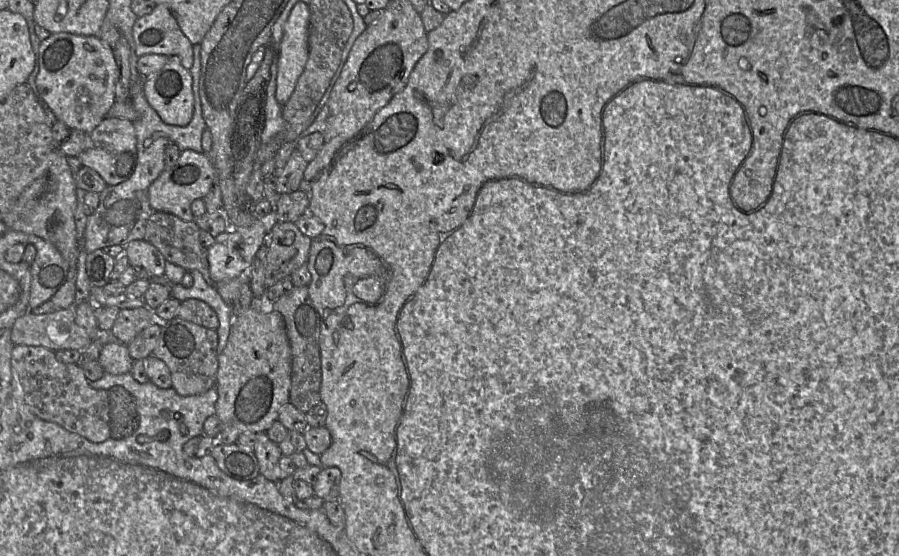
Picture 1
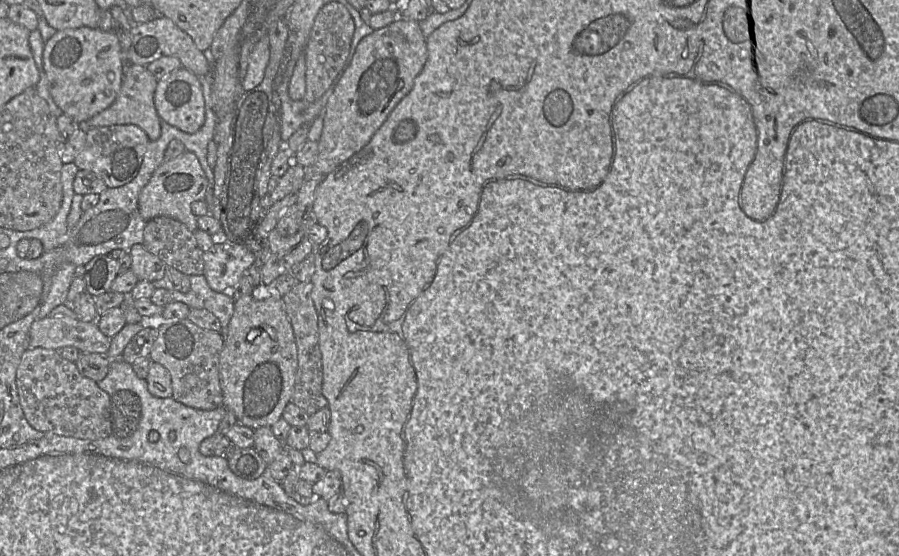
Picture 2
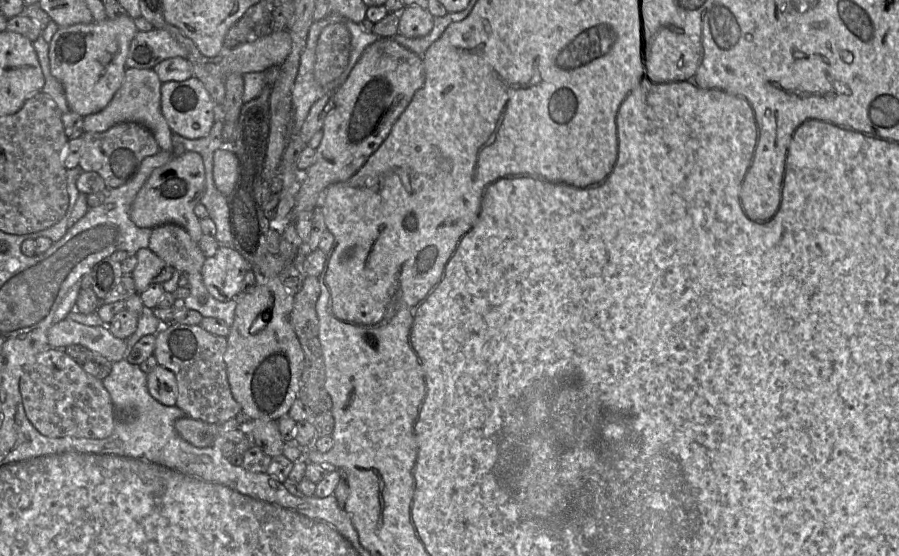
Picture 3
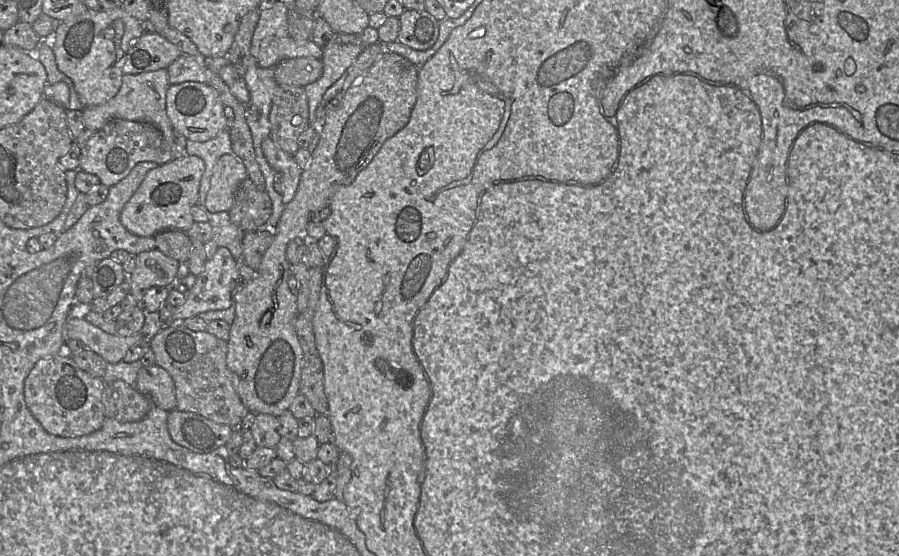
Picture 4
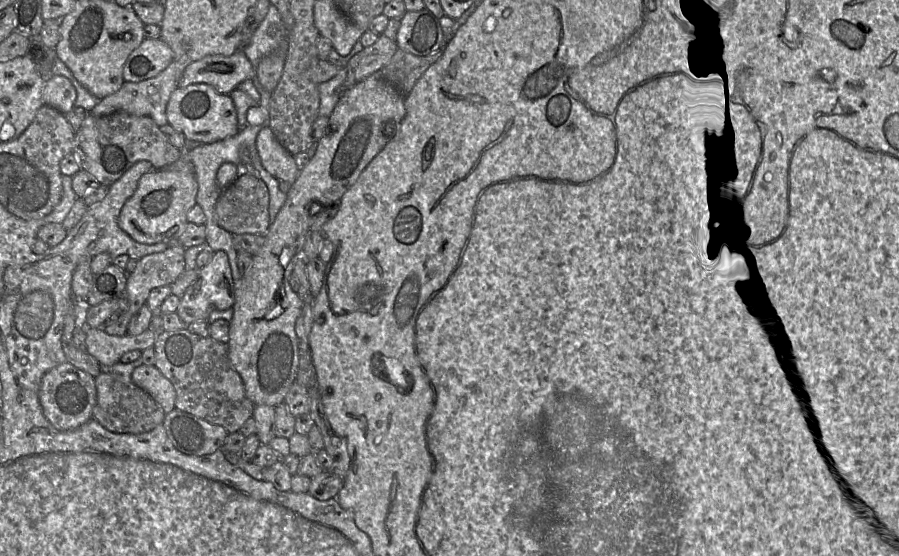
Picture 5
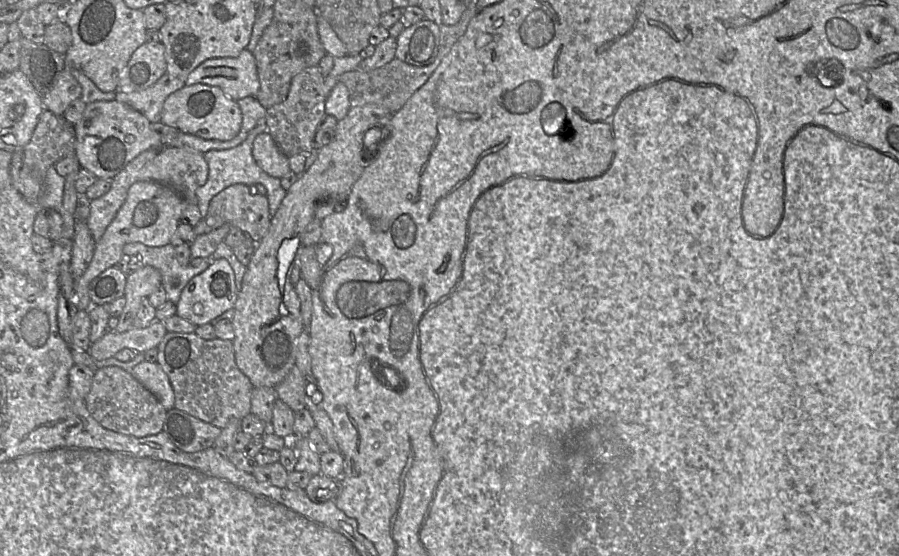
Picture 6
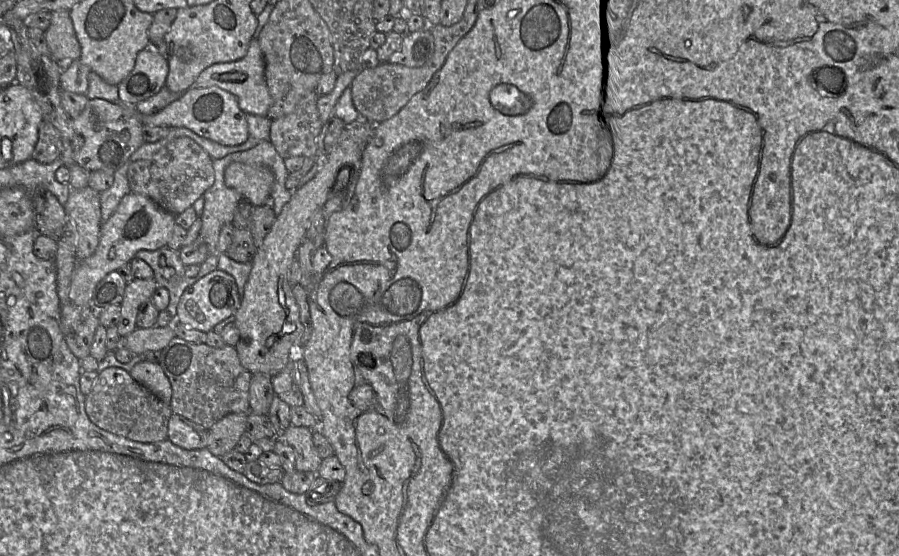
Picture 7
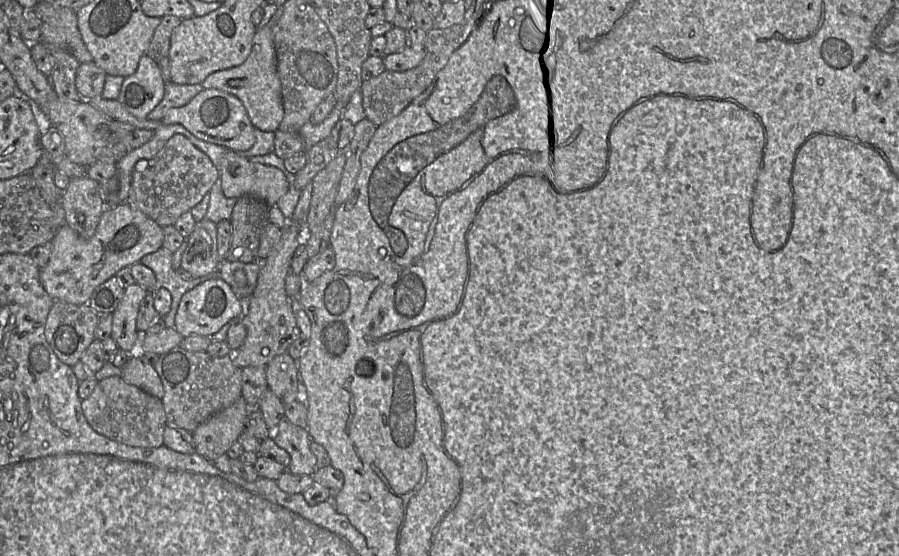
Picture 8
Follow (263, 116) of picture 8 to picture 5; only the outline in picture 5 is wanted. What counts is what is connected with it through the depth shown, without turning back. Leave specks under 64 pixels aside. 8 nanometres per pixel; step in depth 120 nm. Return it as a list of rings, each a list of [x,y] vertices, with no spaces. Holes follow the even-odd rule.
[[[237,50],[231,56],[206,56],[189,64],[178,82],[178,87],[204,83],[221,94],[229,95],[243,81],[253,80],[255,77],[255,67],[243,50]]]

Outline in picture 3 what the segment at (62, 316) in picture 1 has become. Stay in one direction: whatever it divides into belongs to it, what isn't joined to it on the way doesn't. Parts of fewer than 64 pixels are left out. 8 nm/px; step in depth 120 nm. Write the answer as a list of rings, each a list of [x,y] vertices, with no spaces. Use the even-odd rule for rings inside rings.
[[[68,318],[49,328],[47,340],[51,347],[58,349],[72,344],[82,345],[111,363],[125,359],[128,353],[126,340],[115,337],[107,326],[88,326]]]

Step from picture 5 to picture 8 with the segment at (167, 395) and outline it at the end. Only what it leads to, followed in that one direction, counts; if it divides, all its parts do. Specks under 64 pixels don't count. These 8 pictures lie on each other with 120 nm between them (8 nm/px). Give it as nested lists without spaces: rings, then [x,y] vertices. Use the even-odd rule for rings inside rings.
[[[133,354],[122,368],[122,379],[159,399],[164,396],[161,379],[144,354]]]

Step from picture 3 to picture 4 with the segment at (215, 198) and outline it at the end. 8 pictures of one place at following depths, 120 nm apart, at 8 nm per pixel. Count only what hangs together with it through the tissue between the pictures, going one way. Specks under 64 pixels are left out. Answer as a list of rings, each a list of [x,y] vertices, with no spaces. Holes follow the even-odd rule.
[[[206,197],[204,200],[204,209],[206,211],[208,223],[212,228],[211,241],[218,247],[227,248],[234,259],[240,262],[242,256],[242,239],[245,232],[232,223],[227,211],[219,212],[218,214],[210,212],[206,208]]]

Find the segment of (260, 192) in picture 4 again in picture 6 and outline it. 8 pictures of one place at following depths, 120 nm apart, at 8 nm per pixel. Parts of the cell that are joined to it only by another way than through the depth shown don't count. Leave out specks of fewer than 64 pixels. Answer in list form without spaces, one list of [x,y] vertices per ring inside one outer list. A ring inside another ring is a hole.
[[[234,184],[212,198],[207,215],[194,227],[194,231],[199,236],[223,225],[231,225],[242,230],[254,243],[258,244],[267,234],[271,218],[266,195],[259,193],[252,194],[249,186]]]

